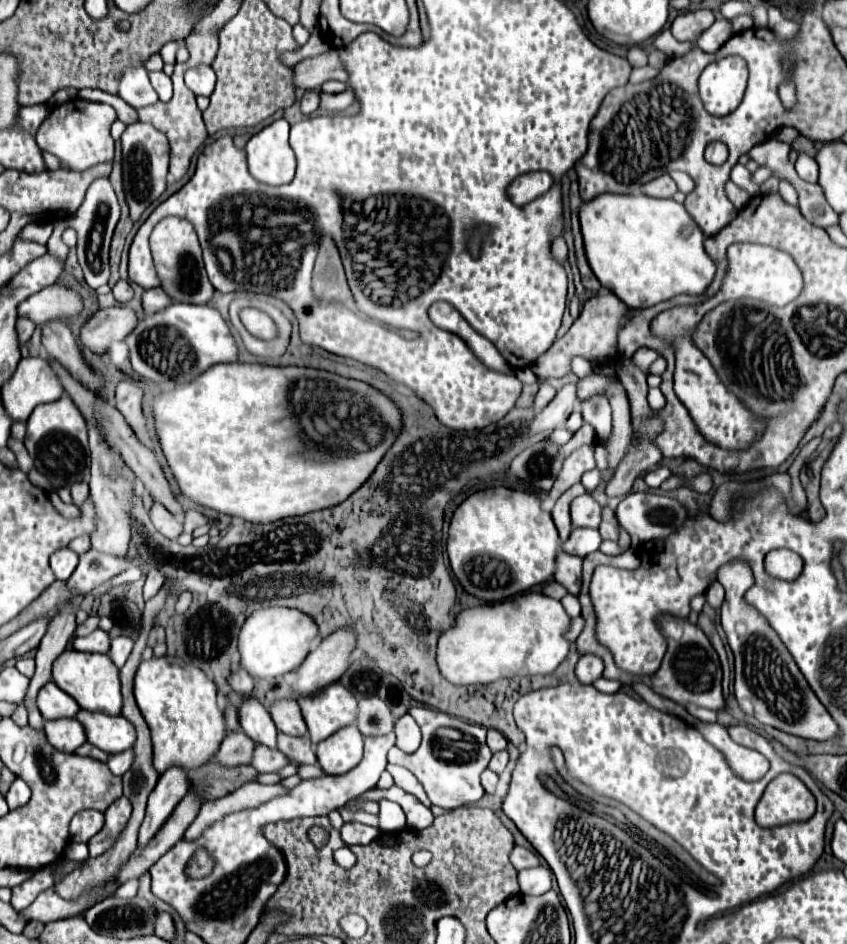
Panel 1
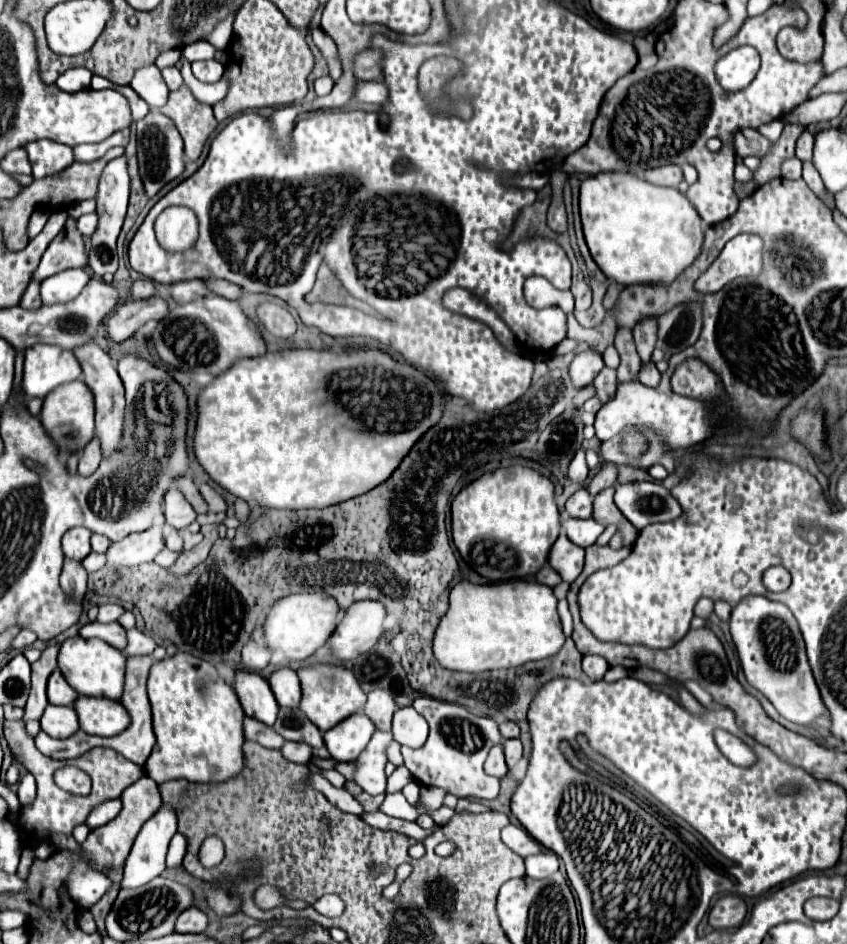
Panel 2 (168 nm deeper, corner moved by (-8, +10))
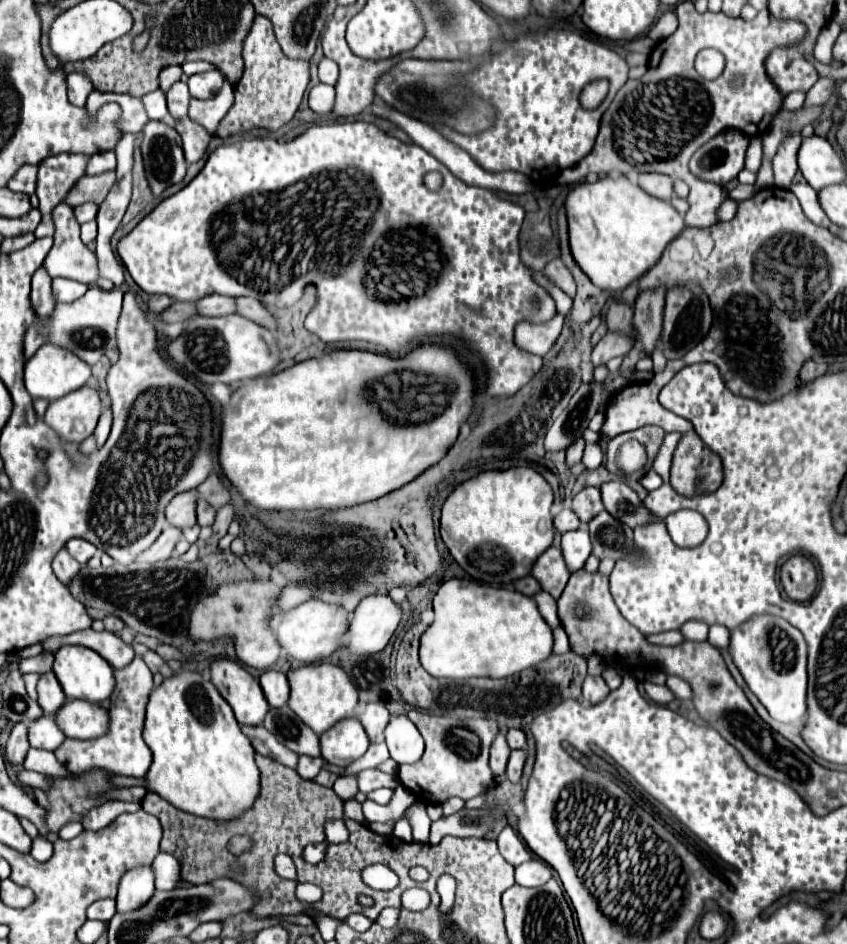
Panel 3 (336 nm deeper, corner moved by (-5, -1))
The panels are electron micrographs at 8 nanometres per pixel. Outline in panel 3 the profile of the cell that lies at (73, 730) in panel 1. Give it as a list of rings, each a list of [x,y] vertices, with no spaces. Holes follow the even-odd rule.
[[[43,715],[43,717],[39,717],[39,719],[35,719],[35,721],[29,723],[29,727],[27,727],[27,739],[29,739],[29,745],[35,747],[35,749],[55,751],[65,741],[65,735],[57,727],[57,723],[55,723],[53,717]]]

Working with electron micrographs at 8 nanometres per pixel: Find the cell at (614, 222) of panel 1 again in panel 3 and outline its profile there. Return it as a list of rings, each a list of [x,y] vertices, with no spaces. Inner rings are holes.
[[[603,177],[595,183],[585,181],[575,185],[565,199],[565,213],[575,263],[589,275],[591,283],[615,293],[649,271],[659,261],[663,249],[685,229],[683,215],[669,201],[647,195],[627,177]]]

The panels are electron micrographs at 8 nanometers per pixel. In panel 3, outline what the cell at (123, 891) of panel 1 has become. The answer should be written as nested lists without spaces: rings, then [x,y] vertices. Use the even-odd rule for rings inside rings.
[[[135,867],[133,871],[127,871],[119,883],[119,893],[115,897],[117,913],[127,913],[135,911],[135,907],[143,907],[143,903],[147,903],[153,893],[155,885],[151,867]]]

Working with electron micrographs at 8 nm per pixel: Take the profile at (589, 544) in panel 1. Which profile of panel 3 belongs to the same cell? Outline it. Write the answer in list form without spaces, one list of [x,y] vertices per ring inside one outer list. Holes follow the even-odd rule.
[[[579,527],[575,531],[567,531],[563,535],[563,543],[561,543],[561,549],[563,549],[563,559],[567,563],[567,569],[571,573],[579,571],[587,557],[591,555],[591,541],[589,541],[589,531],[585,527]]]

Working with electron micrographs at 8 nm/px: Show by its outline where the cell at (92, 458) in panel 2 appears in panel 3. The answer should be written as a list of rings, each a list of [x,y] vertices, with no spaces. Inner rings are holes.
[[[105,409],[99,418],[99,425],[97,425],[95,433],[93,433],[93,435],[97,437],[97,447],[101,447],[101,445],[107,441],[112,426],[112,420],[113,416],[111,409]]]

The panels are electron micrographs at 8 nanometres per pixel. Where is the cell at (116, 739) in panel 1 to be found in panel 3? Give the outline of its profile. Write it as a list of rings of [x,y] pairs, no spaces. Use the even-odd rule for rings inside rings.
[[[81,699],[67,701],[55,713],[55,721],[59,723],[65,737],[71,739],[93,739],[101,737],[109,729],[109,715],[101,705],[87,703]]]

